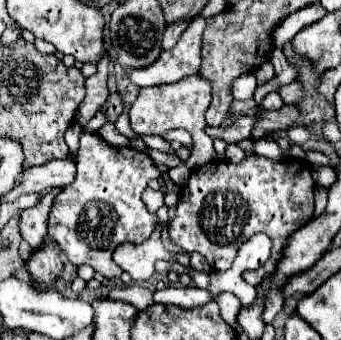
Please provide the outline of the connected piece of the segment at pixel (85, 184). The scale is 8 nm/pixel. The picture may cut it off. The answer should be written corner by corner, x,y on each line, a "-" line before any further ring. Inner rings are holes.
84,132
80,136
76,166
78,174
72,186
66,186
54,198
48,216
48,236
60,246
72,264
88,264
108,280
120,278
122,268
112,262
114,248
122,242
140,244
156,230
158,216
148,212
140,194
152,178
160,178
160,170
146,152
136,148
108,146
98,138
96,132

